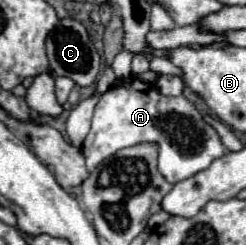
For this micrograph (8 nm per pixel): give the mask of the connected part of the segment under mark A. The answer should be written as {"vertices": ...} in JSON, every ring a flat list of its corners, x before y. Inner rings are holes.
{"vertices":[[129,77,114,83,104,95,100,95,90,133,82,145,88,171,94,171,100,161,106,159,106,151,120,151,138,143,158,145,158,171,172,185,204,171,214,159,226,153,218,133,210,123,204,121,198,107,184,95,166,97,151,83]]}

